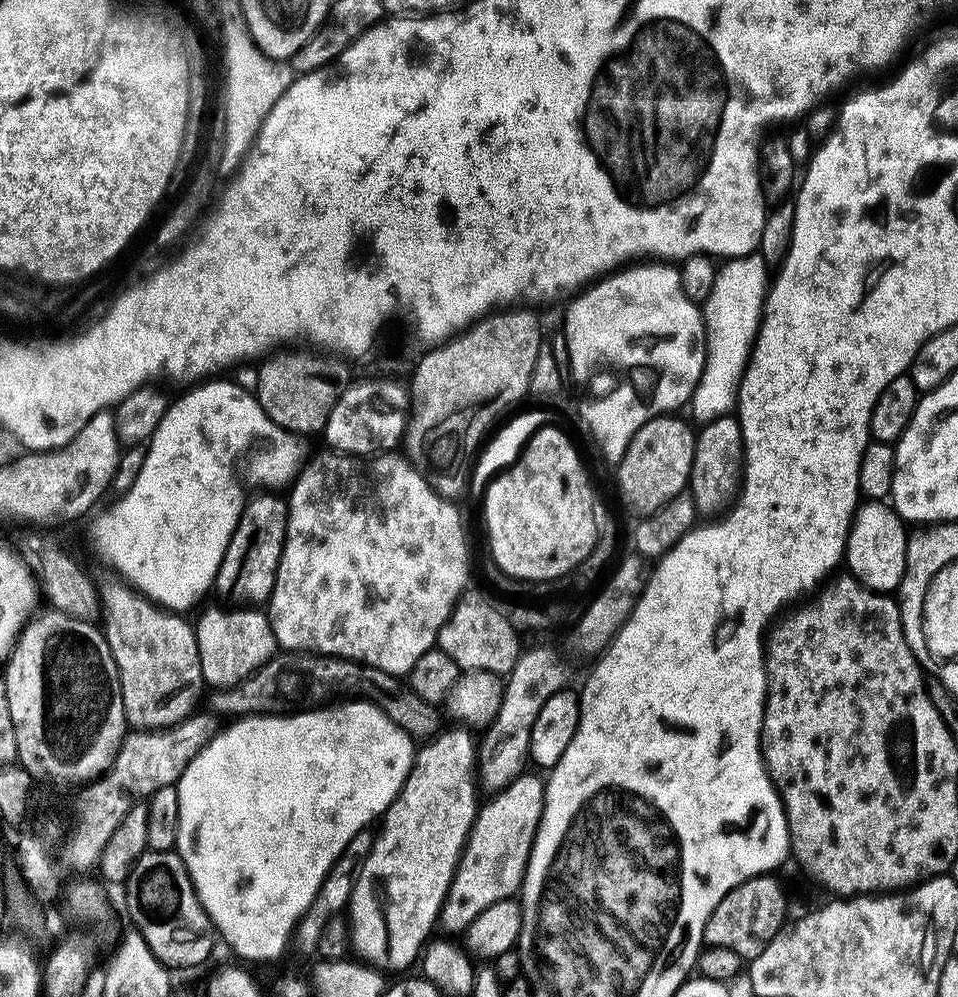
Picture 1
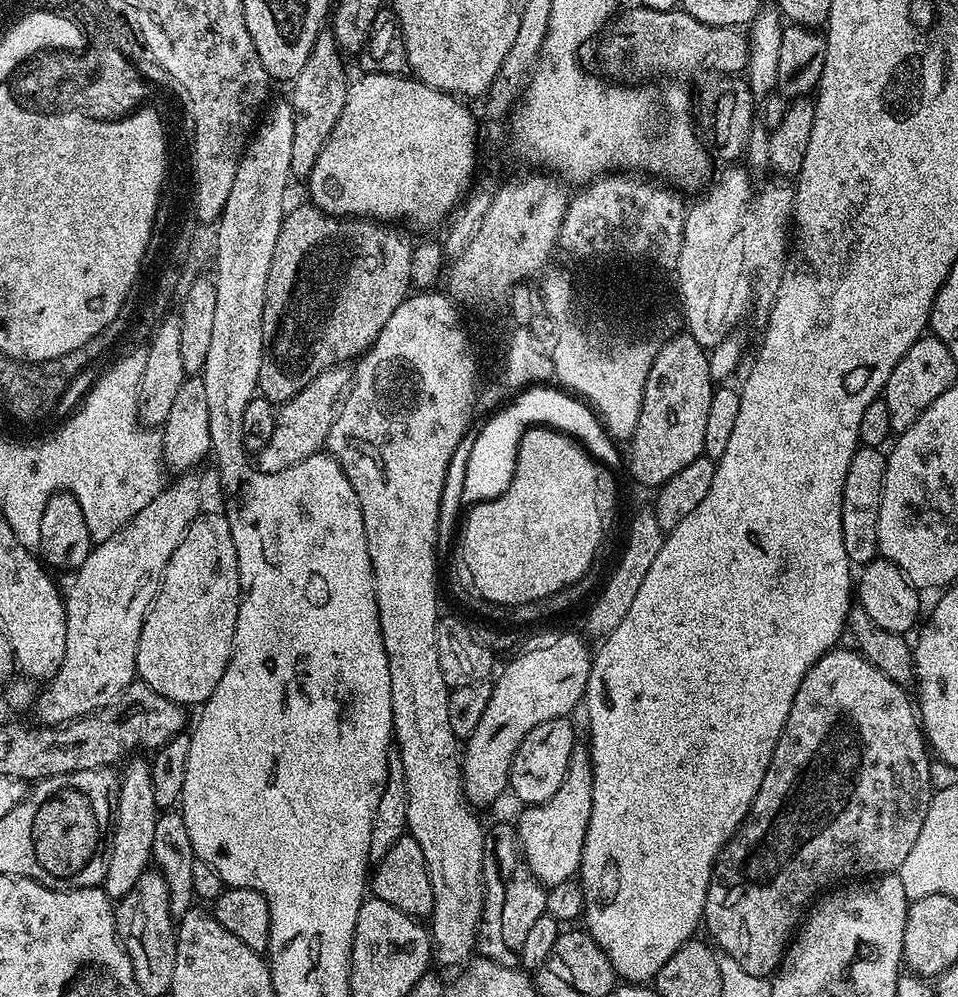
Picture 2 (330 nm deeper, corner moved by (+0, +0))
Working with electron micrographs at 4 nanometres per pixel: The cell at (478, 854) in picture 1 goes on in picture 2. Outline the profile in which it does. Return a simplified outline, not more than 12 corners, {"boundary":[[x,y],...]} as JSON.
{"boundary":[[577,743],[558,794],[523,809],[516,839],[545,886],[580,871],[594,794]]}

